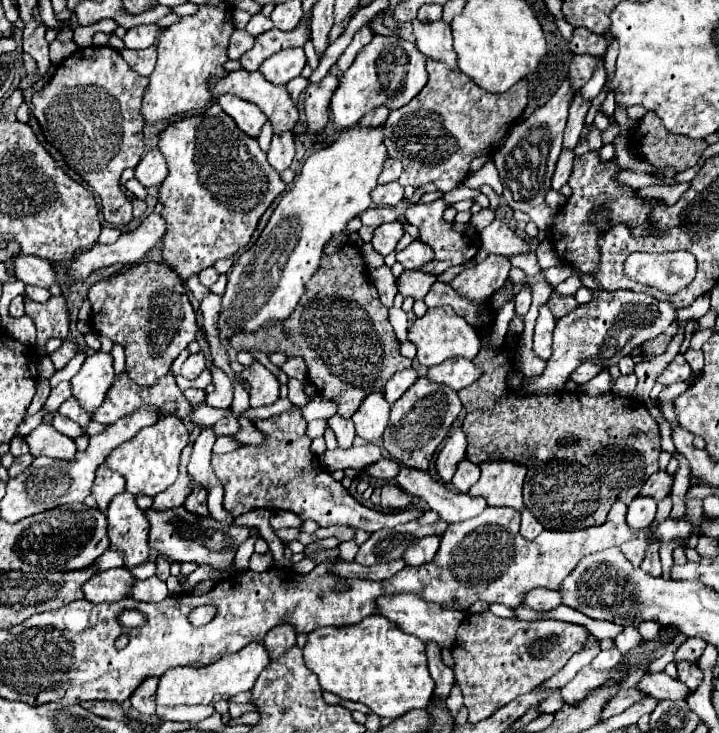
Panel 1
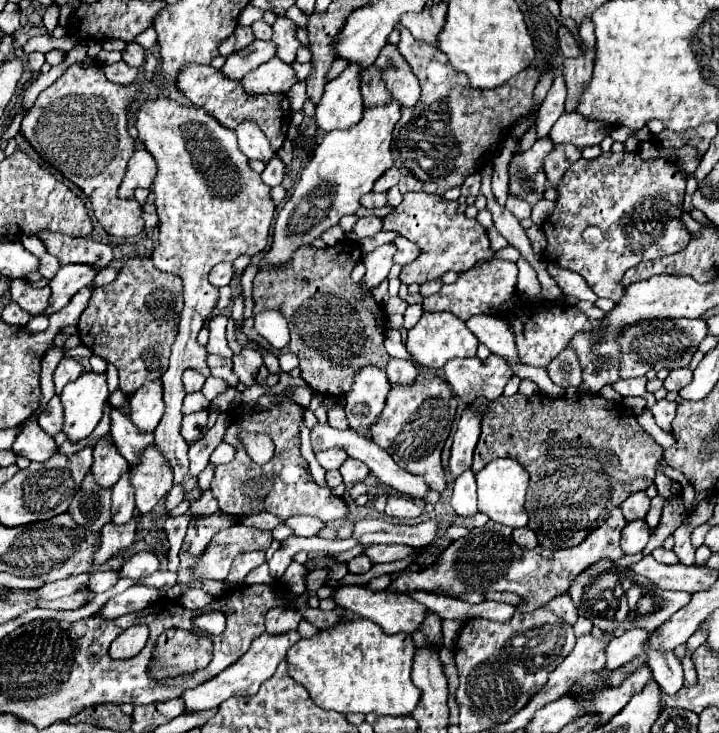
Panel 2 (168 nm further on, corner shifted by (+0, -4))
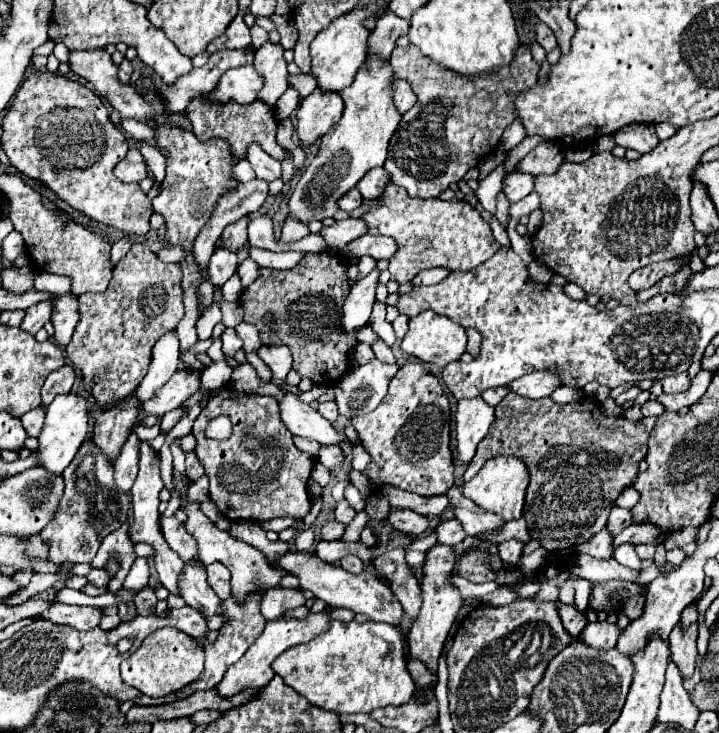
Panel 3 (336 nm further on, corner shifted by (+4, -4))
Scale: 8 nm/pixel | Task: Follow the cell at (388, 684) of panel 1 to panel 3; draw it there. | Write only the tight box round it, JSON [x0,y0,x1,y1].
[272,620,414,714]

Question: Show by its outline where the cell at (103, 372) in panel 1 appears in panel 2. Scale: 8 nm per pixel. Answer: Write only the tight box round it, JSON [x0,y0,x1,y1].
[60,372,108,442]

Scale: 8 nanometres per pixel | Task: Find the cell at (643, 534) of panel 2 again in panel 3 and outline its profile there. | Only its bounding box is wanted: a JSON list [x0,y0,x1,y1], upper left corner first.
[614,544,642,570]

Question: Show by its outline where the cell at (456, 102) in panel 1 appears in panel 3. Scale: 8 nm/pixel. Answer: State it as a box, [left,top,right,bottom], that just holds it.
[384,44,540,198]

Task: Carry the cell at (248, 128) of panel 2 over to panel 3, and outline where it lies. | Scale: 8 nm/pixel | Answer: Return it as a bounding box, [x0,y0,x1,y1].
[248,146,282,184]

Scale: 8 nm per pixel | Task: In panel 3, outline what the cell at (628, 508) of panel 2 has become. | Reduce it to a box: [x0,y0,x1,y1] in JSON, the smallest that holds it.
[608,506,632,536]

